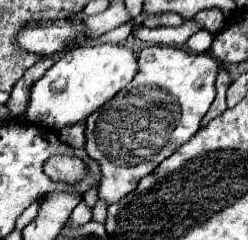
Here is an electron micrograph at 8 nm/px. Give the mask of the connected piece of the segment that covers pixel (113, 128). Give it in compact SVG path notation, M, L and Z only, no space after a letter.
M146 47L138 59L140 71L138 75L104 107L96 109L86 119L86 153L92 157L102 171L98 197L114 203L120 201L124 195L136 189L138 181L152 173L164 159L168 159L180 145L184 145L198 129L200 121L210 109L214 95L216 95L216 73L218 63L210 53L188 53L176 47Z

